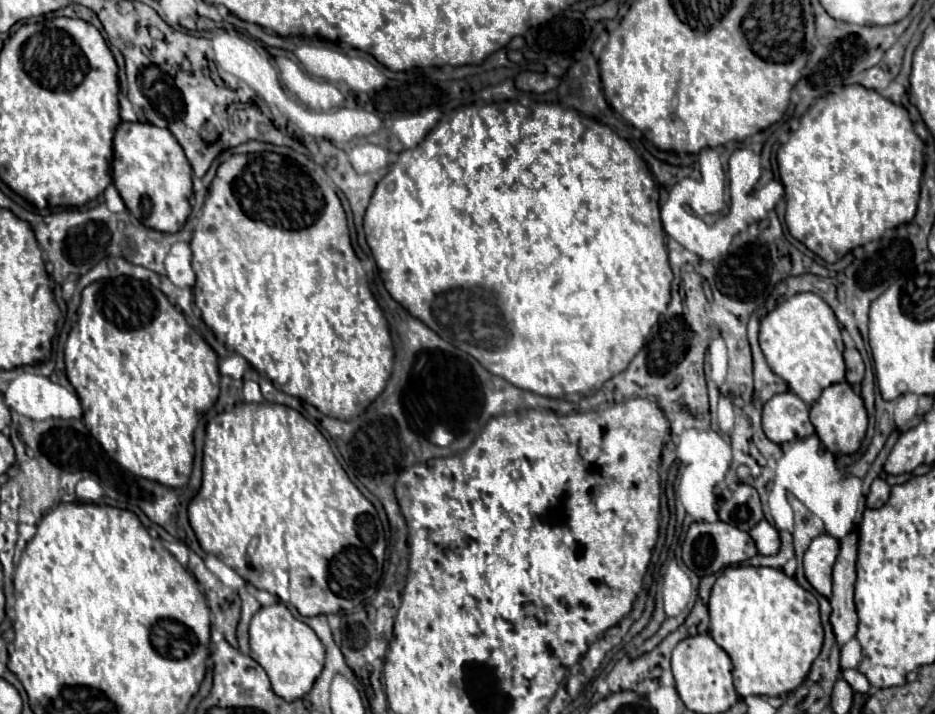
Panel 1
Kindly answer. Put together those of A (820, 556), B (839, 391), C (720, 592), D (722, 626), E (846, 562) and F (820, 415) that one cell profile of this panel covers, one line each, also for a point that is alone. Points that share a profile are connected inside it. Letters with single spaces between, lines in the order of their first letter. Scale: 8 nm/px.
A
B F
C D
E

